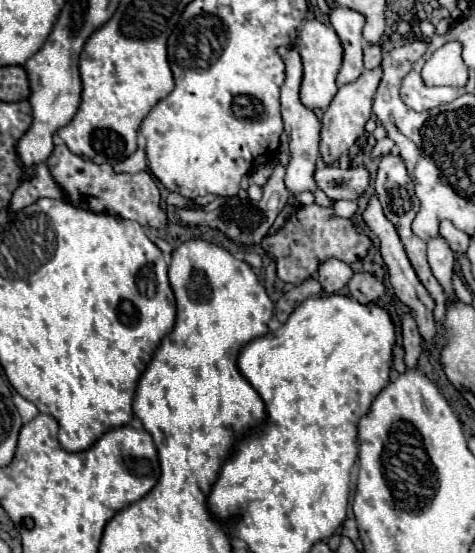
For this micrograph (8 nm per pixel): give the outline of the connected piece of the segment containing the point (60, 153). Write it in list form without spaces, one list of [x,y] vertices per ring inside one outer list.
[[[59,143],[55,147],[53,155],[47,159],[47,167],[53,179],[67,193],[67,201],[71,201],[73,205],[89,211],[97,211],[97,213],[119,215],[119,217],[137,221],[143,227],[155,227],[155,229],[167,227],[167,215],[161,209],[159,187],[155,185],[155,179],[147,171],[141,171],[135,175],[115,173],[111,165],[95,165],[91,159],[71,153],[65,143]]]

